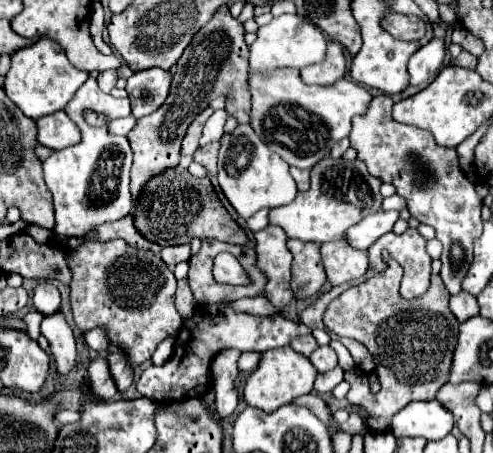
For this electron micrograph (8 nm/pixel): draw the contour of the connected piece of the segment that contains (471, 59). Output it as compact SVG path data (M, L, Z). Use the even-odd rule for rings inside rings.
M461 51L461 55L457 59L451 59L451 65L459 65L459 67L467 67L467 69L475 69L477 67L477 57L471 55L469 51Z

